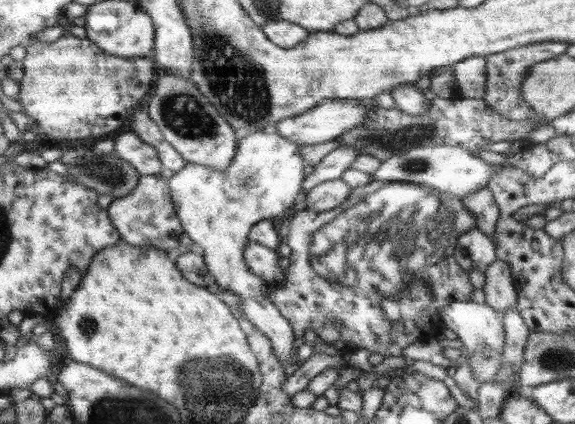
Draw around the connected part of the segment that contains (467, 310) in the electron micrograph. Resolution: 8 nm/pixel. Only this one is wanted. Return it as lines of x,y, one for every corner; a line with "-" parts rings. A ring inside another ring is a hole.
471,300
468,301
454,301
442,307
439,311
442,321
445,323
445,327
453,330
458,339
464,344
462,352
470,356
470,359
466,362
472,373
476,374
478,383
491,383
491,380
495,377
495,374
499,371
501,359
501,350
504,346
505,329
503,323
503,315
498,311
494,311
490,305
486,303
475,303

